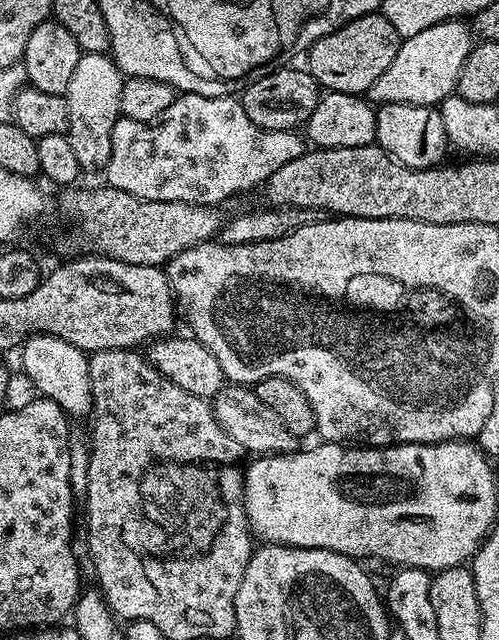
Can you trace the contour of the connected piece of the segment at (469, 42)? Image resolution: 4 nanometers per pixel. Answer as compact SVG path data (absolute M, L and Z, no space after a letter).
M448 18L445 22L431 24L431 28L423 28L423 32L415 32L415 36L402 38L399 52L395 52L395 60L391 60L391 68L371 84L368 101L440 107L442 100L456 91L463 64L474 45L475 35L470 23L461 18Z

